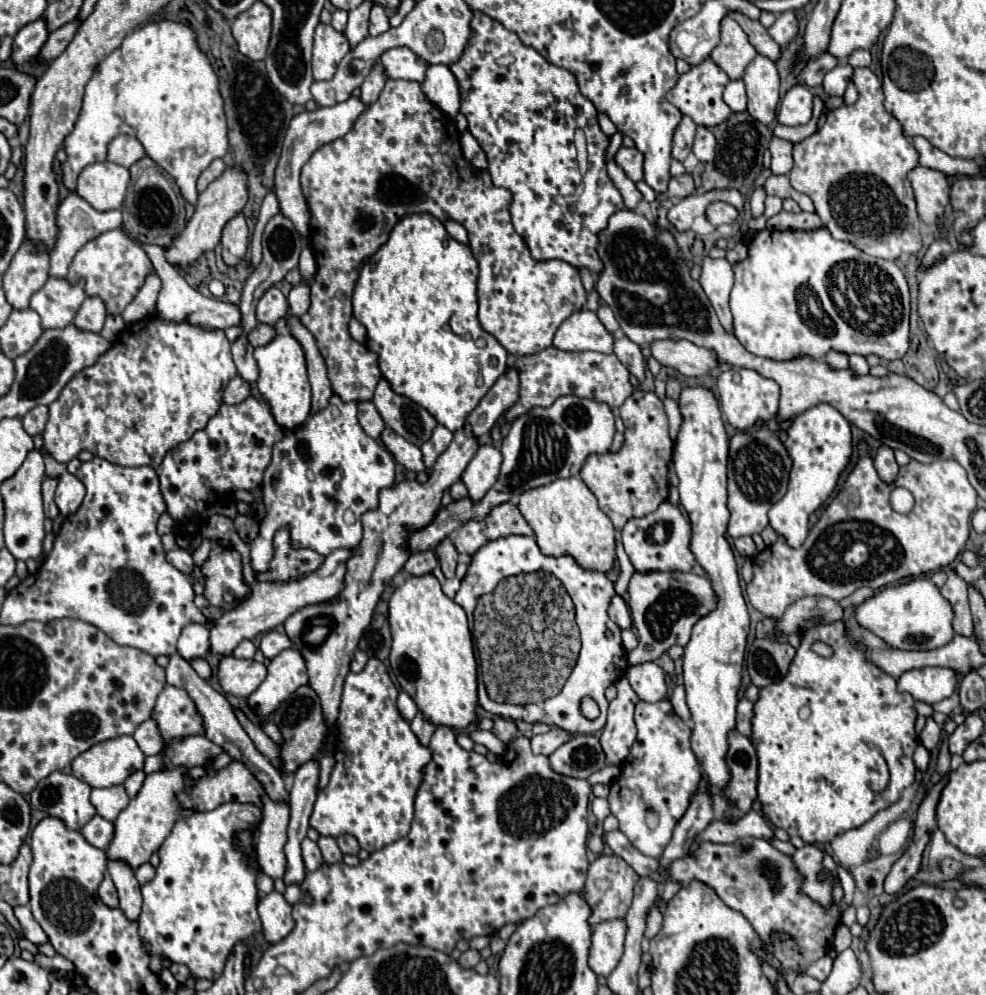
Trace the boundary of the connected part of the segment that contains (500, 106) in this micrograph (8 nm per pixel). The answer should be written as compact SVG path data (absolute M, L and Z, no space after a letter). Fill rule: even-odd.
M474 11L472 15L472 33L470 33L470 39L468 39L468 45L460 57L460 61L452 63L450 69L452 73L456 75L458 83L460 83L460 91L462 91L462 99L460 99L460 113L468 119L468 131L476 137L476 141L480 143L480 147L484 149L486 157L488 157L488 173L492 177L492 183L496 187L504 187L512 193L512 203L510 203L510 213L512 213L512 225L516 229L516 233L524 239L524 243L528 245L530 249L530 255L536 259L536 261L552 261L552 259L560 259L560 261L566 261L570 263L572 267L576 269L582 269L586 267L594 277L598 277L604 269L600 257L598 257L598 233L602 229L608 227L608 219L624 209L624 201L622 201L622 195L618 191L618 187L612 183L608 171L606 171L606 149L608 149L608 137L602 133L600 125L598 125L598 119L596 119L596 109L594 105L582 97L582 93L578 91L578 85L574 81L574 75L566 69L560 69L556 65L550 65L538 51L522 45L522 41L518 41L518 37L514 37L514 33L510 33L502 23L494 21L492 17L480 13L480 11ZM576 127L582 127L586 131L586 143L588 143L588 167L586 171L580 171L580 165L576 161L576 147L574 147L574 129Z

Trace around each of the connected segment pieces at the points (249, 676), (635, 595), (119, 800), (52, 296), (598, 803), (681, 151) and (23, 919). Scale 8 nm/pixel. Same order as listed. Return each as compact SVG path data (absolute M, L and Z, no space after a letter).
M222 657L218 667L218 679L226 693L248 697L252 695L260 683L266 679L266 665L248 659Z
M634 573L628 583L628 605L632 625L638 633L638 647L628 653L630 665L656 661L672 645L686 645L692 627L712 613L718 605L718 595L706 577L692 573Z
M114 785L108 789L92 789L90 801L96 807L100 817L114 821L118 817L118 813L126 809L126 805L130 803L130 797L128 797L124 785Z
M48 279L46 285L32 295L30 309L42 317L42 329L64 329L72 323L84 299L82 283L70 285L66 279Z
M594 799L592 801L592 811L594 811L594 815L600 819L600 821L604 821L608 815L610 815L610 805L608 805L608 799Z
M682 117L680 125L674 131L674 139L672 139L672 157L678 161L684 161L688 157L688 153L692 151L692 141L694 141L694 133L696 133L696 123L690 117Z
M16 907L14 913L16 913L16 917L18 917L18 921L20 921L22 929L24 929L24 937L26 937L28 941L32 941L34 945L50 943L50 939L48 939L48 935L44 933L44 929L34 921L34 917L32 917L32 913L30 913L30 907Z

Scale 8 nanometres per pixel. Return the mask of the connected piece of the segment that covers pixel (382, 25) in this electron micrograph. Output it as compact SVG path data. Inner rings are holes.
M374 5L372 13L370 13L370 35L372 37L378 37L382 33L386 33L390 29L390 23L388 23L388 13L382 5Z

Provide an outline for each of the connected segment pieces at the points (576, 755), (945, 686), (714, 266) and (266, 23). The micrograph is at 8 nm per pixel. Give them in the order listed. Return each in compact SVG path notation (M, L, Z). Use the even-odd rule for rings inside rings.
M574 735L550 755L550 765L556 773L588 779L592 773L604 769L606 755L596 735Z
M922 667L902 673L898 679L898 691L910 693L916 701L924 701L928 705L940 703L942 699L948 699L958 681L954 677L954 671L948 667Z
M706 257L702 263L700 285L708 295L722 327L726 333L732 333L732 313L730 313L730 291L734 285L732 265L726 259L710 259Z
M256 1L248 11L240 13L232 21L232 37L236 39L238 51L252 59L262 61L266 57L268 39L270 39L270 9Z

